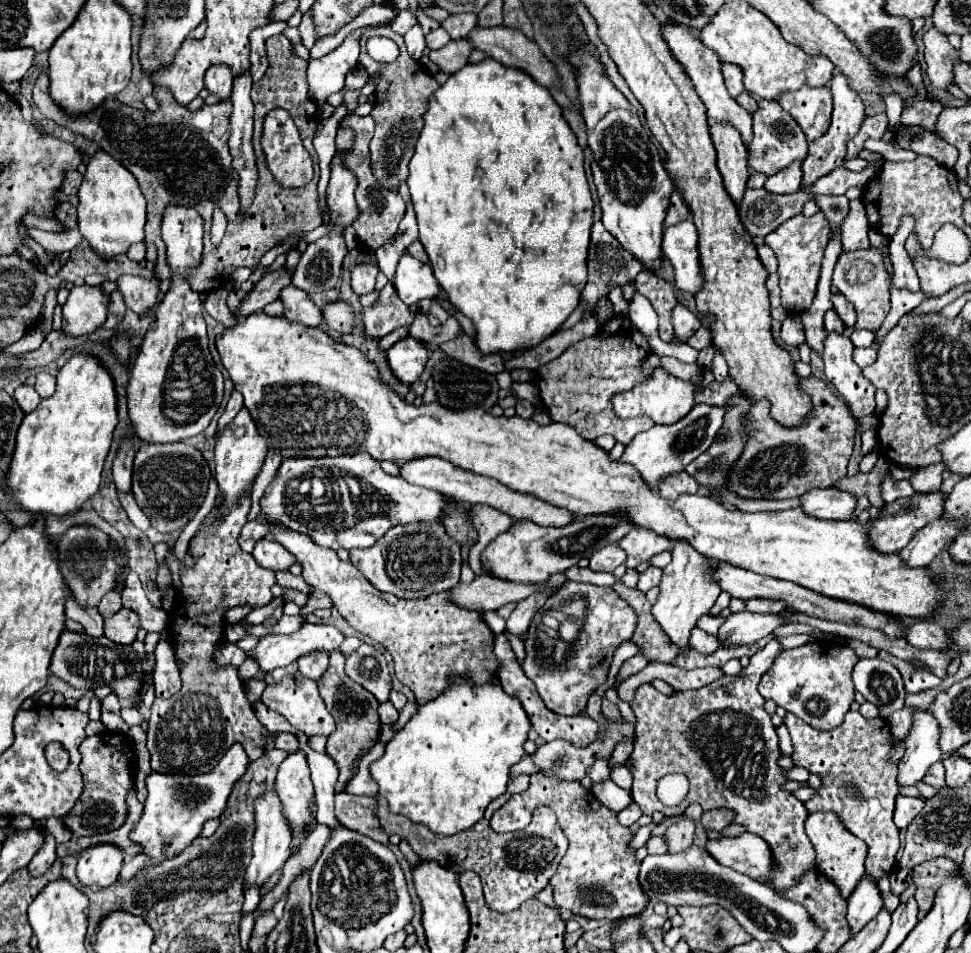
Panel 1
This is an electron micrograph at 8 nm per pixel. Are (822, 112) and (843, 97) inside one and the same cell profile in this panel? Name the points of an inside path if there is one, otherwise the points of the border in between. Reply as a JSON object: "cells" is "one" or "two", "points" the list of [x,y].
{"cells":"two","points":[[809,142],[818,140],[830,128],[833,99],[828,87]]}

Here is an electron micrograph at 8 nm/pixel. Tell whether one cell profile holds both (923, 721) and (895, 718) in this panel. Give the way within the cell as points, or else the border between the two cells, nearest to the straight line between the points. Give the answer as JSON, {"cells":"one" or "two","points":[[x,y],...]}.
{"cells":"two","points":[[901,740],[901,738],[906,737],[911,727],[911,722],[913,719],[913,709],[911,707]]}

